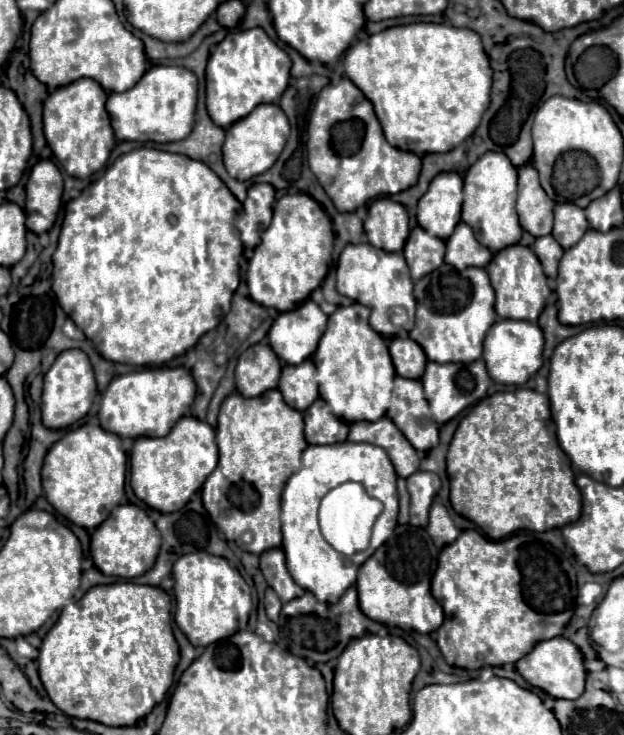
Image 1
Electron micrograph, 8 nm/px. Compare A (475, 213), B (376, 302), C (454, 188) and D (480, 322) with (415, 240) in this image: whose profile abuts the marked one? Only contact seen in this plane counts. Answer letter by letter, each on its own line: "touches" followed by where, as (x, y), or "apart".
A: apart
B: touches (407, 266)
C: touches (431, 233)
D: touches (429, 273)

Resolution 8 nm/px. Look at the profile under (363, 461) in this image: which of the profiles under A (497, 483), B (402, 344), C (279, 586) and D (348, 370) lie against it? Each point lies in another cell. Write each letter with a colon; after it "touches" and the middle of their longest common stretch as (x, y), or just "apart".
A: apart
B: apart
C: touches (290, 572)
D: apart

